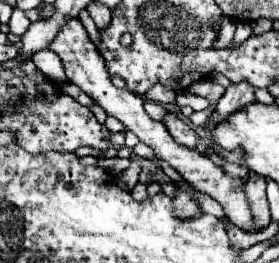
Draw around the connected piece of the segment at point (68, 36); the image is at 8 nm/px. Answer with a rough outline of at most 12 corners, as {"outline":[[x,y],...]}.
{"outline":[[83,24],[49,44],[71,84],[255,234],[245,182],[179,146],[143,98],[115,88]]}

